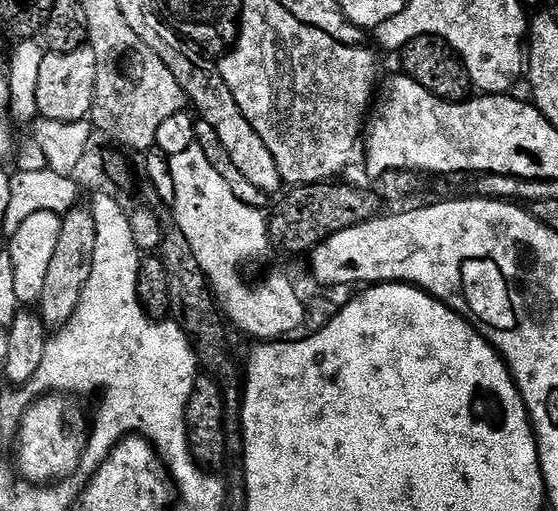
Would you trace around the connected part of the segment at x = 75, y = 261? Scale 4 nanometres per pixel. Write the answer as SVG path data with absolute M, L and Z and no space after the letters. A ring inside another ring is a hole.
M78 206L64 213L59 246L55 246L55 258L51 258L51 270L47 270L47 286L43 286L43 298L39 305L39 315L50 329L60 329L75 314L83 298L83 290L91 278L96 245L97 227L92 211L88 207Z

